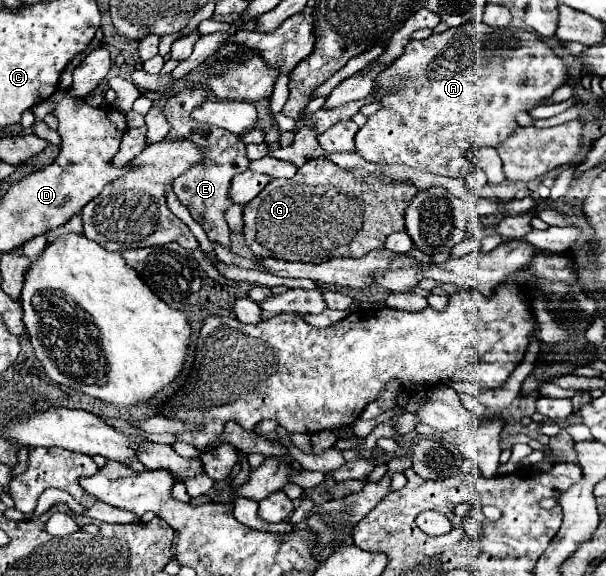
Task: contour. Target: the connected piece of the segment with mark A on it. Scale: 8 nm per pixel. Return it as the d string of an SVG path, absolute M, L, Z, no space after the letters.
M463 24L461 28L449 28L447 32L443 34L431 34L427 40L413 40L405 46L405 52L401 58L397 58L391 68L387 68L385 72L381 72L377 76L375 82L381 82L389 88L395 88L393 94L387 94L381 102L383 102L383 108L379 112L375 112L373 116L369 116L367 124L357 132L355 136L355 146L357 146L357 154L361 152L361 156L369 162L379 162L379 164L405 164L405 166L413 166L413 168L419 168L423 172L431 172L431 174L437 174L437 176L451 176L451 178L465 178L473 166L469 164L467 160L467 152L471 148L493 147L497 144L501 144L507 136L511 136L513 130L517 130L517 122L515 122L515 114L517 112L529 112L537 106L539 100L551 96L559 86L563 86L567 82L567 68L563 64L561 58L557 58L543 42L541 38L537 38L535 34L529 34L525 30L491 30L491 32L471 32L469 26L473 24Z

